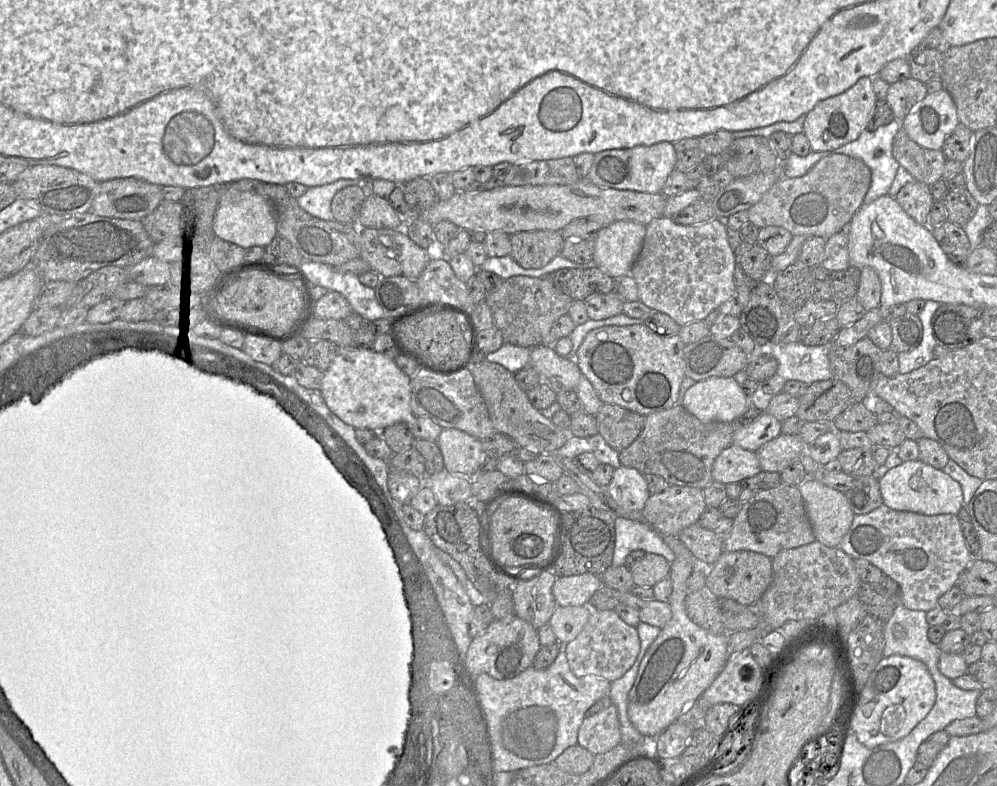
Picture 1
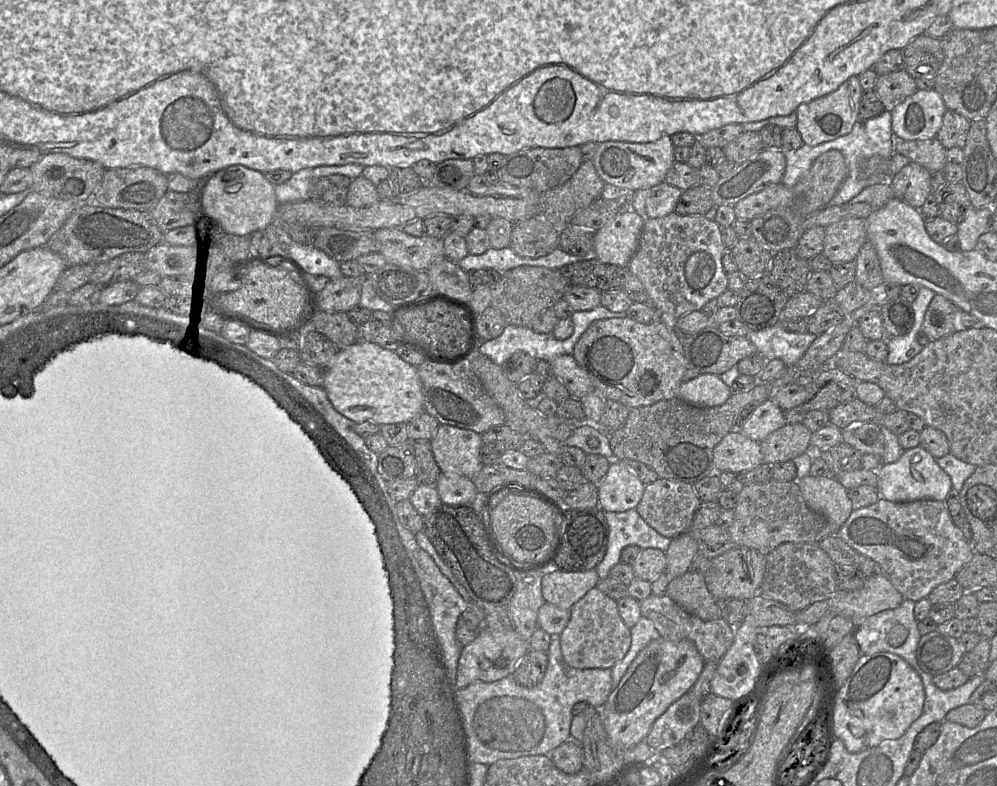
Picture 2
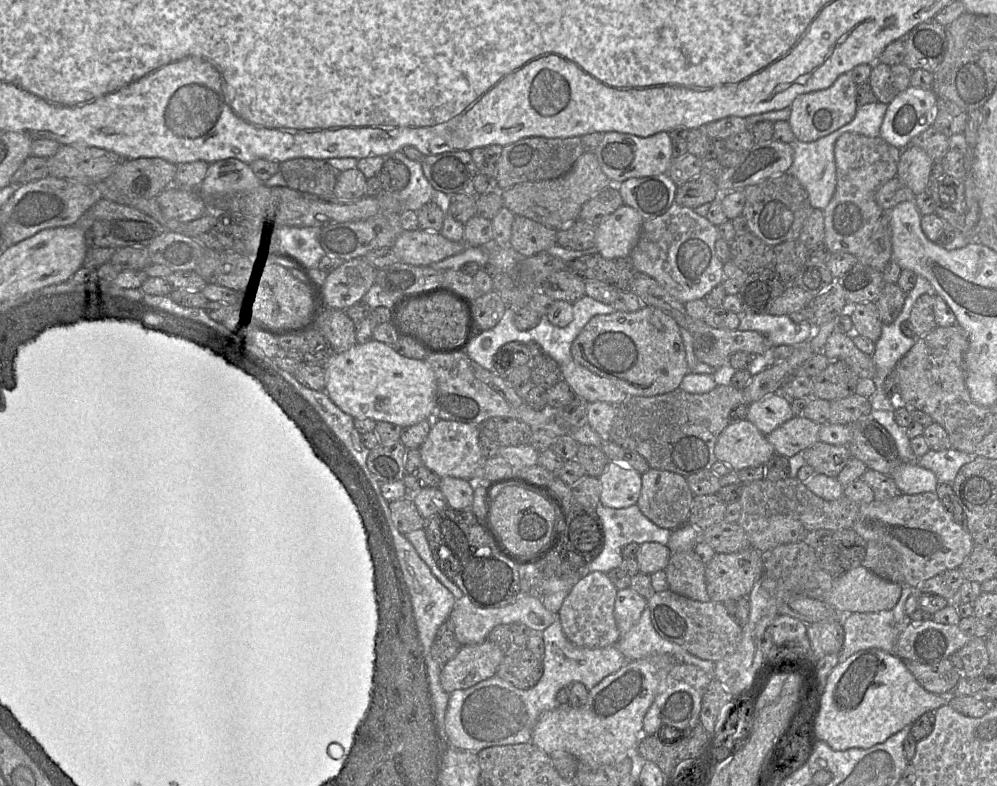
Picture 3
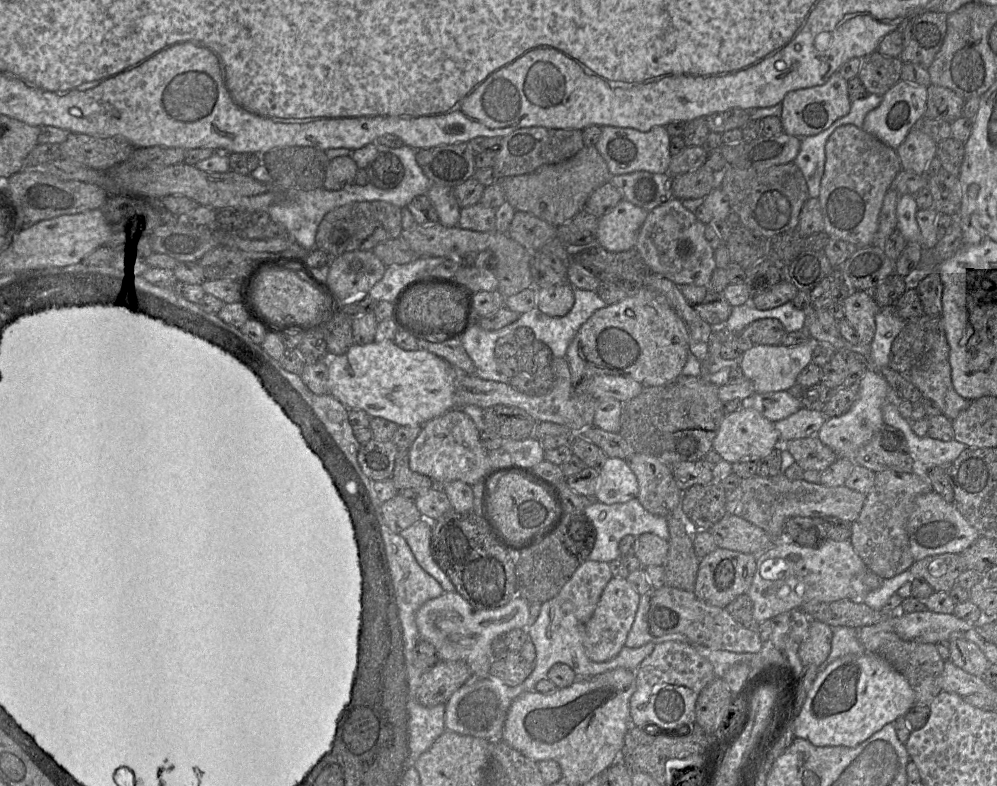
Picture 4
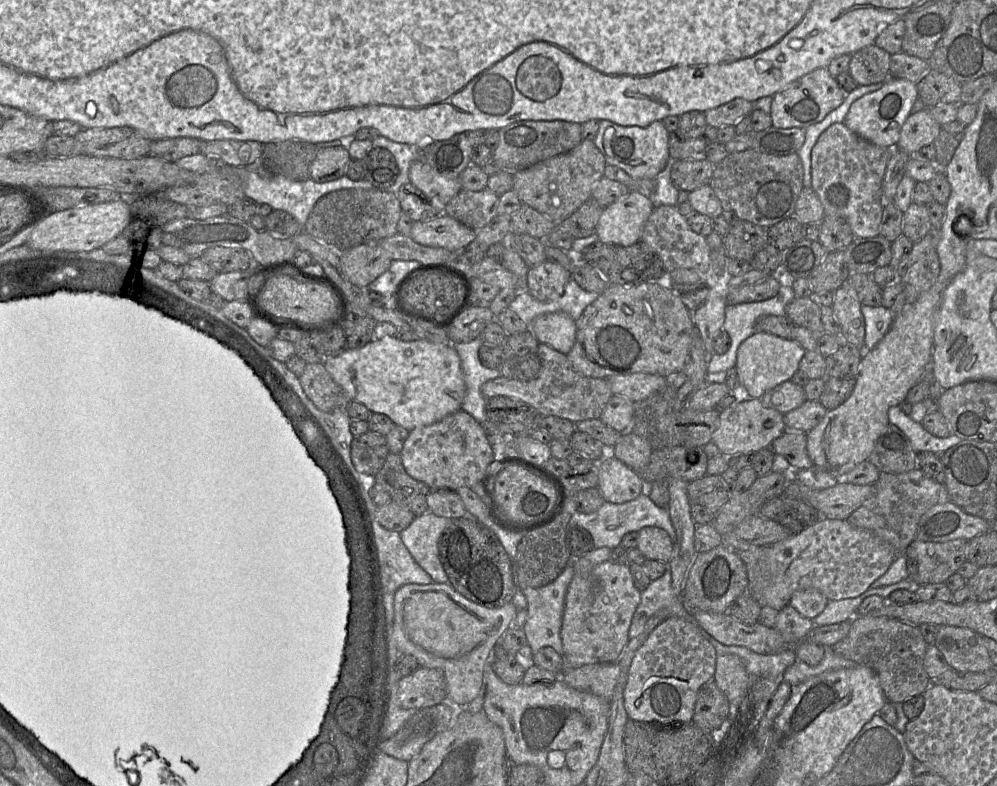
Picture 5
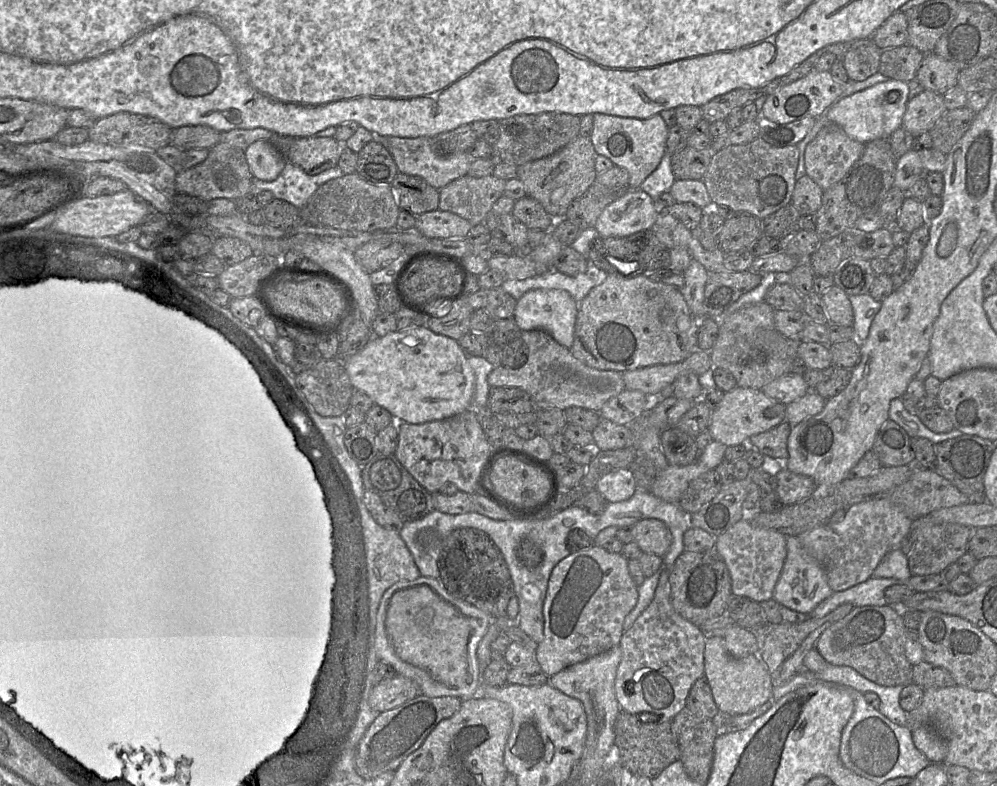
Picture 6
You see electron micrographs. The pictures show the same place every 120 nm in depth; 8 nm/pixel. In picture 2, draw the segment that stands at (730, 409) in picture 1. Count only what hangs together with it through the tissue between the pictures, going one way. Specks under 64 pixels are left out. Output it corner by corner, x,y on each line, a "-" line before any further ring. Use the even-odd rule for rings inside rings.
701,374
679,387
679,397
684,401
703,407
715,407
725,403
733,390
726,385
719,375

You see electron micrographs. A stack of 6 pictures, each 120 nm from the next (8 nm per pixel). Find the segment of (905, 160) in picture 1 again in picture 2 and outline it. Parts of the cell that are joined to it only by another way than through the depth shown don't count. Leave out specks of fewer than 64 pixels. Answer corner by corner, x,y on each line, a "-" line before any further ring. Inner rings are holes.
936,137
926,140
894,139
894,152
925,167
930,172
942,170
947,162
946,150

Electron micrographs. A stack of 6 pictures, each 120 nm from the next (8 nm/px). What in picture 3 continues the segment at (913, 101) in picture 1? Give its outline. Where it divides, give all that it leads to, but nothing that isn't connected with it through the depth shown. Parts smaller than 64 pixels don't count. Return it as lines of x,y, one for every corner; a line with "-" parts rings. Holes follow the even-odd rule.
875,62
868,83
878,101
888,105
910,86
911,74
912,70
903,63
888,65

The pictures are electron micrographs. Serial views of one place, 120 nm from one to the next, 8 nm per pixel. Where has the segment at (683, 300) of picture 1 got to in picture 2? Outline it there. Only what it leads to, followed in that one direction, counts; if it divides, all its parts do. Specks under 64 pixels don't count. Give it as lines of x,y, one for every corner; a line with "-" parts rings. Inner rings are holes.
673,211
644,222
638,248
628,267
642,282
652,305
663,313
663,321
676,321
689,312
702,310
707,302
728,289
728,275
722,262
725,250
729,249
724,245
721,227
713,219
703,215
679,215

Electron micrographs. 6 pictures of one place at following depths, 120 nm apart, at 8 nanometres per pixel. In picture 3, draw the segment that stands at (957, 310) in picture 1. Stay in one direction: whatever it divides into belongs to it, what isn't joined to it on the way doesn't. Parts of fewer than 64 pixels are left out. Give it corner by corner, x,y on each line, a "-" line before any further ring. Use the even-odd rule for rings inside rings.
923,294
913,305
908,321
902,323
901,330
906,336
923,337
933,331
938,325
934,316
934,295

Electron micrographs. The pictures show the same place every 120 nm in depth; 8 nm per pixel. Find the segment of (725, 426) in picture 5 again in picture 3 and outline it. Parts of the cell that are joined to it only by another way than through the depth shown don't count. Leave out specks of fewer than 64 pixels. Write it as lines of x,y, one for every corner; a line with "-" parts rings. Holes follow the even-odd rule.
747,419
729,423
715,445
716,459
732,471
765,464
775,454
766,435

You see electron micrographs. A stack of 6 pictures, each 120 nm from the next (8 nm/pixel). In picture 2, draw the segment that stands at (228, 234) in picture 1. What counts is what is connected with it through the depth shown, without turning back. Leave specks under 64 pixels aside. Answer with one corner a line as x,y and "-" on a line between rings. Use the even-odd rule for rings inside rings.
233,165
207,176
207,183
200,191
200,201
204,207
205,219
215,221
236,236
249,236
264,230
277,219
279,204
273,186
265,174
241,165

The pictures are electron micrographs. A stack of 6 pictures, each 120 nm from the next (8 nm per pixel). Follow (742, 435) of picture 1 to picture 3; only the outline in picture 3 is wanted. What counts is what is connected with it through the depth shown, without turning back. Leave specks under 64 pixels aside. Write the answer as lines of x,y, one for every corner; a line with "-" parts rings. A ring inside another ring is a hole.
775,393
750,403
747,420
767,436
793,416
791,400
783,393

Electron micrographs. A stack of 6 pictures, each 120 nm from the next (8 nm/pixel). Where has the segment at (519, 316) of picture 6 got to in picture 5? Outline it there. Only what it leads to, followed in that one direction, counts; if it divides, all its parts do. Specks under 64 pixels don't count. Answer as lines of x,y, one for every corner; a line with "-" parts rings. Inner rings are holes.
553,312
537,317
531,332
539,343
544,343
567,355
575,344
576,322
564,312

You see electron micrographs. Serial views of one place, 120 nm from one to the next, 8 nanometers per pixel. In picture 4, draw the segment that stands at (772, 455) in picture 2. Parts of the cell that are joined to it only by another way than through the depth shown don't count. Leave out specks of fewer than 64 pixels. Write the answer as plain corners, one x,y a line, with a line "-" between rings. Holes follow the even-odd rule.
801,407
796,413
775,423
780,446
790,440
816,436
825,421
826,416
823,411

